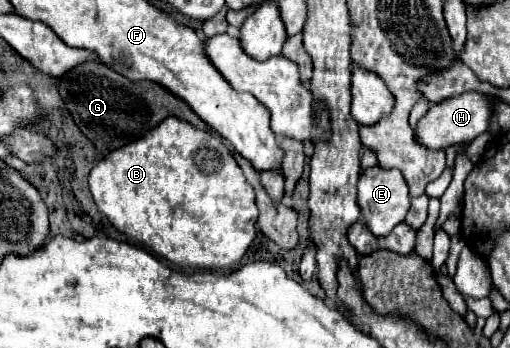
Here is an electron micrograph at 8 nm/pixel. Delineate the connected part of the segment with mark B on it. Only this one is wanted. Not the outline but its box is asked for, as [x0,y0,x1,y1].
[89,117,255,269]

